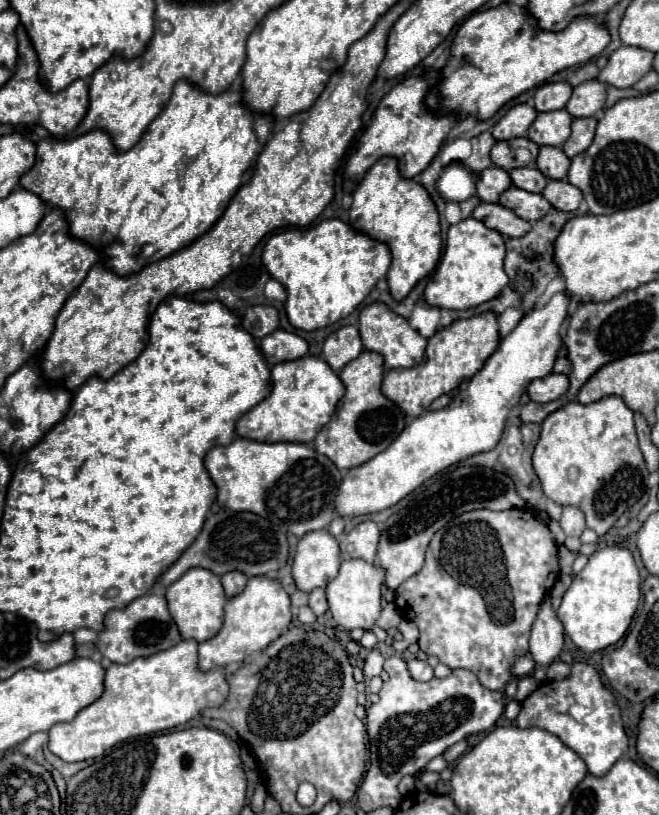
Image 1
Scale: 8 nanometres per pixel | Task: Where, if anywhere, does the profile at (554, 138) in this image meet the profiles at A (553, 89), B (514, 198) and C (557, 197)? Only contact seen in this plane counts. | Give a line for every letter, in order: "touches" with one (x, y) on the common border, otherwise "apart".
A: touches (551, 110)
B: apart
C: apart

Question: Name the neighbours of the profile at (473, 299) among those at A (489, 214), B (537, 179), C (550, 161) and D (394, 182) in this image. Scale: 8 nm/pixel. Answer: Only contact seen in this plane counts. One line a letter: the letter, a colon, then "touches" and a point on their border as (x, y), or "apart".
A: touches (489, 227)
B: apart
C: apart
D: touches (439, 260)

